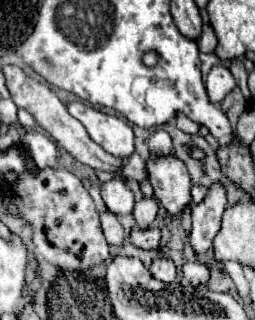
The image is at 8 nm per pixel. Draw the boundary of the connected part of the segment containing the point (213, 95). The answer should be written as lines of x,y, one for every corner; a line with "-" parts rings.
219,64
219,66
211,68
211,72
209,72
207,80
205,80
205,88
207,88
209,102
219,104
235,88
235,78
231,76
231,72
229,72
227,66

